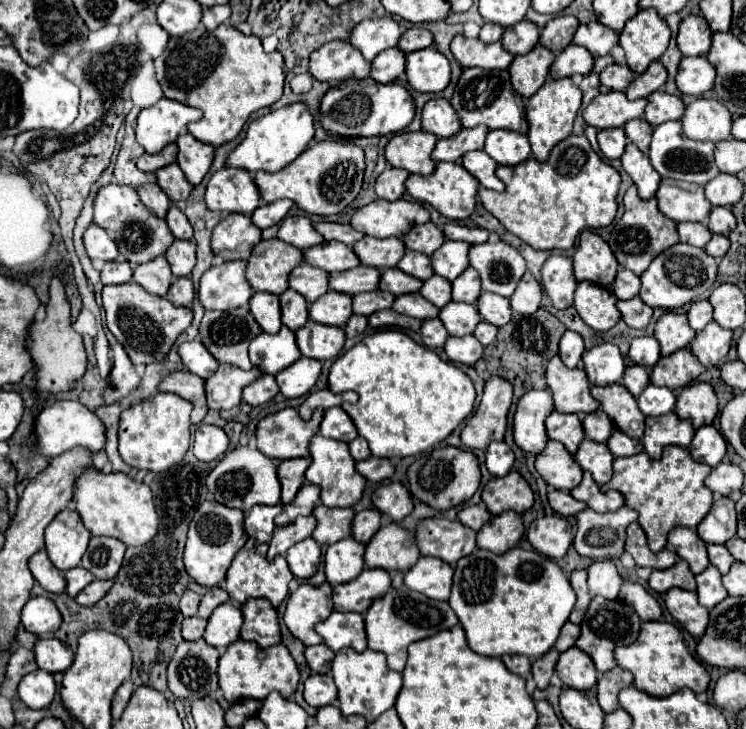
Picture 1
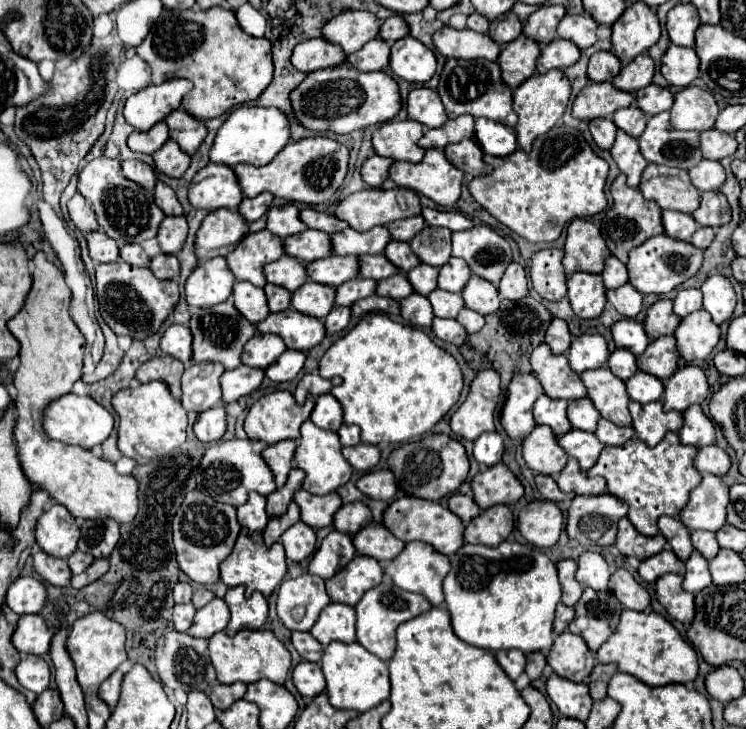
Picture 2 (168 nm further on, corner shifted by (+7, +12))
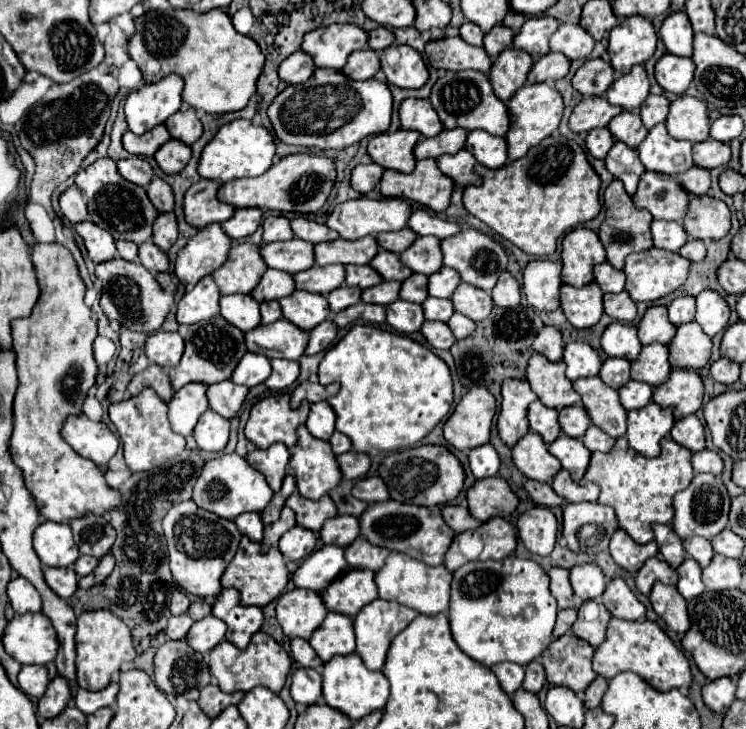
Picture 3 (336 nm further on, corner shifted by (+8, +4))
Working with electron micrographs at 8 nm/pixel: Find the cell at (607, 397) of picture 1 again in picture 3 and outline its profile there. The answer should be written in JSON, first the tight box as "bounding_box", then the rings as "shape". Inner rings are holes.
{"bounding_box":[574,376,626,438],"shape":[[[600,376],[574,380],[574,390],[582,396],[582,404],[592,424],[596,424],[612,438],[626,434],[626,410],[620,404],[618,392],[606,386]]]}

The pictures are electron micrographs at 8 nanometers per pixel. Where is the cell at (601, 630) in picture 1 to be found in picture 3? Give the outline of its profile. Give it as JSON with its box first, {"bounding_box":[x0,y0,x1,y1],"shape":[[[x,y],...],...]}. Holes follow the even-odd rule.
{"bounding_box":[572,604,610,648],"shape":[[[598,604],[598,606],[600,606],[600,616],[598,616],[596,620],[586,622],[586,620],[582,618],[582,610],[580,610],[578,620],[576,620],[574,626],[572,626],[572,632],[574,632],[578,638],[590,642],[594,648],[600,646],[600,644],[606,640],[606,626],[608,626],[608,620],[610,620],[610,612],[606,610],[606,606],[604,606],[604,604]]]}

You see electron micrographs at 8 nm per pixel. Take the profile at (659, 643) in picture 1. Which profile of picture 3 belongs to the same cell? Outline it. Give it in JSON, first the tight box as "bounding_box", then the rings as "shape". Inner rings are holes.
{"bounding_box":[594,618,692,690],"shape":[[[612,618],[606,632],[606,642],[602,642],[594,650],[594,672],[604,678],[614,678],[624,670],[632,670],[640,674],[652,688],[670,690],[670,688],[688,688],[692,682],[690,664],[686,656],[674,646],[674,642],[664,634],[664,630],[650,620],[626,622],[620,618]]]}

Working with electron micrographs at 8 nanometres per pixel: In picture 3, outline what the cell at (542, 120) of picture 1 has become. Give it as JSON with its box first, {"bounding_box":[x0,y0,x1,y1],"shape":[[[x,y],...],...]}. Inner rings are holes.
{"bounding_box":[506,84,564,160],"shape":[[[524,84],[508,102],[508,112],[510,112],[510,130],[506,134],[508,142],[508,158],[518,160],[526,156],[526,152],[540,144],[544,138],[548,138],[560,124],[562,120],[562,110],[564,102],[560,92],[550,86],[550,84]]]}

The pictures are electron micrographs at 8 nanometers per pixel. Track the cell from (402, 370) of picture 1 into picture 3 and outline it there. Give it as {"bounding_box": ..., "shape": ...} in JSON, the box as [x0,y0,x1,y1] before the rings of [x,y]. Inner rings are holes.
{"bounding_box":[318,324,452,452],"shape":[[[356,324],[336,346],[332,346],[320,362],[318,378],[322,384],[342,384],[340,392],[328,398],[328,404],[336,412],[336,430],[350,436],[352,448],[358,452],[368,452],[372,448],[382,452],[400,450],[400,446],[410,448],[420,442],[452,406],[452,376],[446,362],[420,342],[372,324]]]}

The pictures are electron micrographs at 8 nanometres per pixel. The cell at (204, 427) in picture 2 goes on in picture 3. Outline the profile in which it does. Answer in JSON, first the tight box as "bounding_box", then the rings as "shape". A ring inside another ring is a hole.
{"bounding_box":[194,410,230,452],"shape":[[[206,410],[194,428],[194,440],[198,442],[198,448],[206,452],[224,450],[224,446],[228,444],[228,436],[230,422],[218,416],[214,410]]]}

